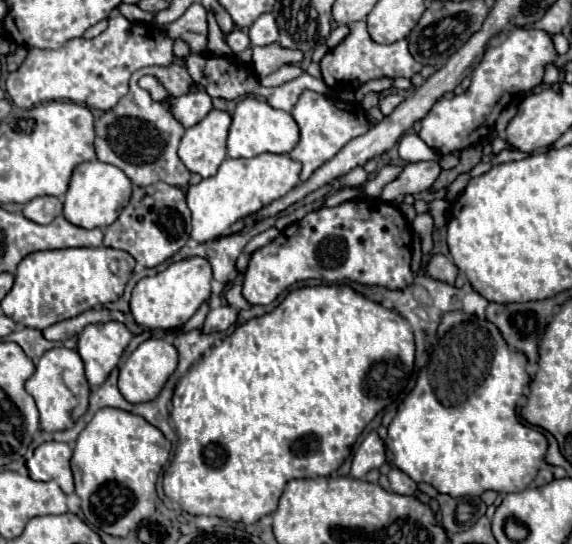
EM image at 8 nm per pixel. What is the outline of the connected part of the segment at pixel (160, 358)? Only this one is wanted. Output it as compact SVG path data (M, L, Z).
M155 338L145 340L143 344L137 346L135 352L131 352L131 356L121 366L121 370L119 370L119 392L131 404L149 402L161 392L161 388L165 386L167 378L175 372L175 368L177 368L177 350L171 342L155 340Z

